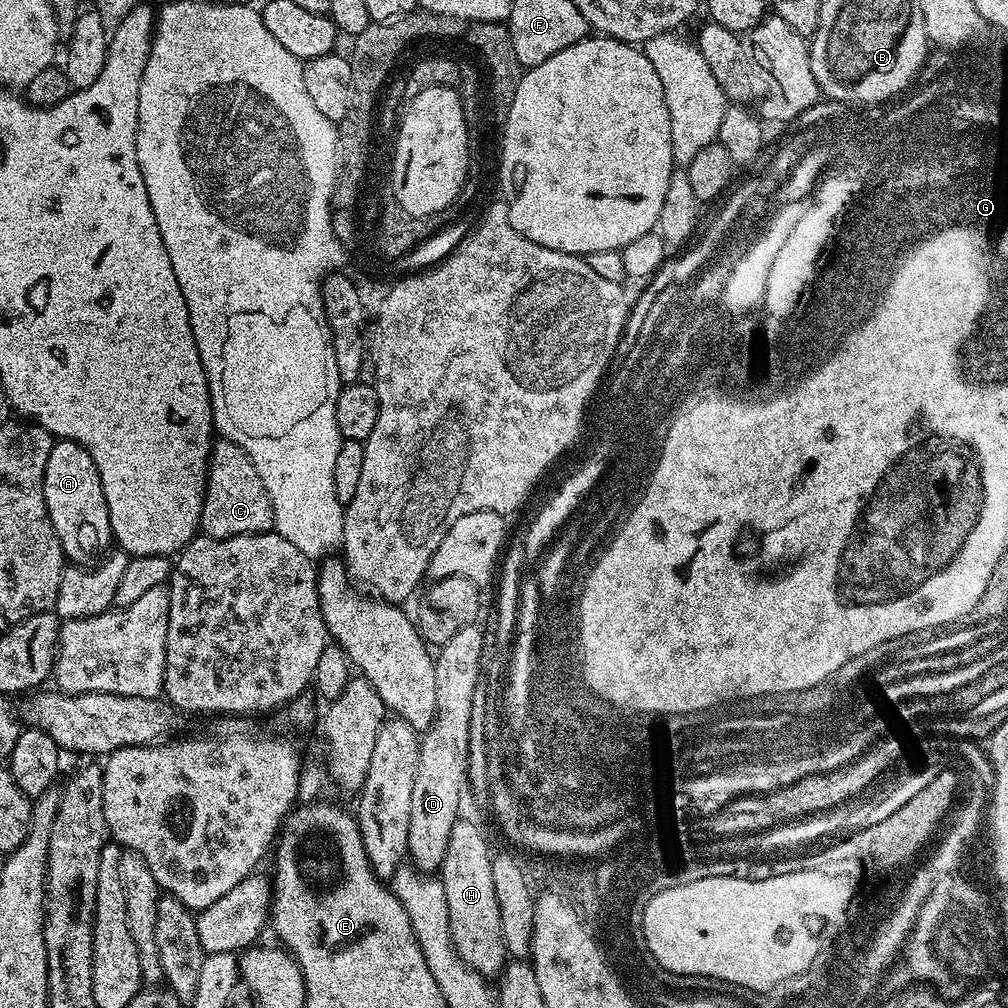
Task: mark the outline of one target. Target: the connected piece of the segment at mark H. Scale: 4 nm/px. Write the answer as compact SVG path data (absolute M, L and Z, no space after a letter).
M457 820L454 830L450 830L450 846L446 846L446 858L438 870L439 879L444 881L446 890L446 910L450 910L450 938L454 942L454 950L470 966L485 978L499 977L509 959L508 947L502 938L502 918L498 910L498 894L494 894L494 874L490 871L493 853L488 852L488 840L484 832L472 820Z

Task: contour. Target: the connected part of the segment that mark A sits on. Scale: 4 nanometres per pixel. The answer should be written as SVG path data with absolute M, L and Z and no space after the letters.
M57 439L53 443L50 458L46 458L44 493L46 510L65 557L76 566L99 561L109 551L114 537L110 514L106 510L106 494L102 494L102 478L98 478L98 466L94 466L94 458L90 458L83 446L74 440Z

